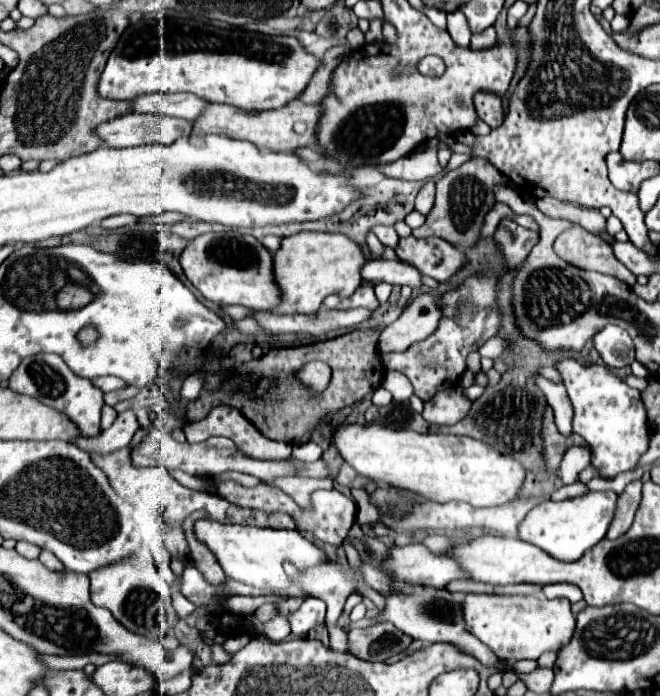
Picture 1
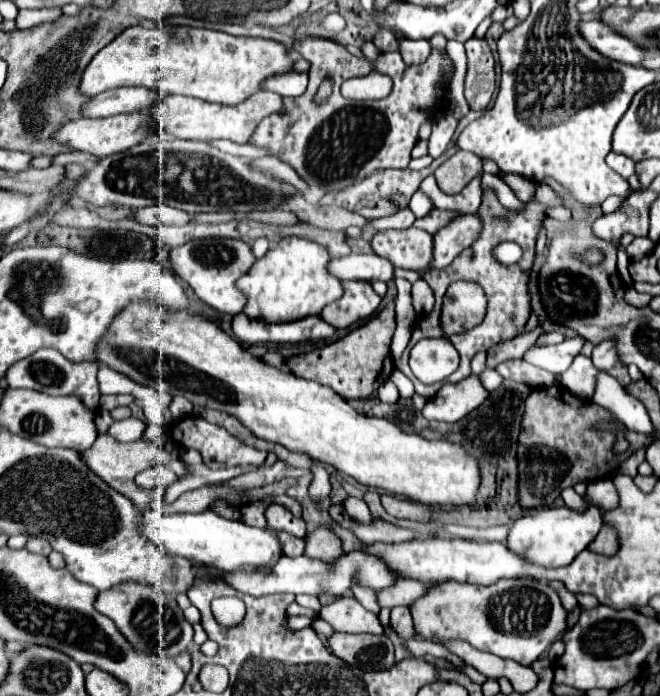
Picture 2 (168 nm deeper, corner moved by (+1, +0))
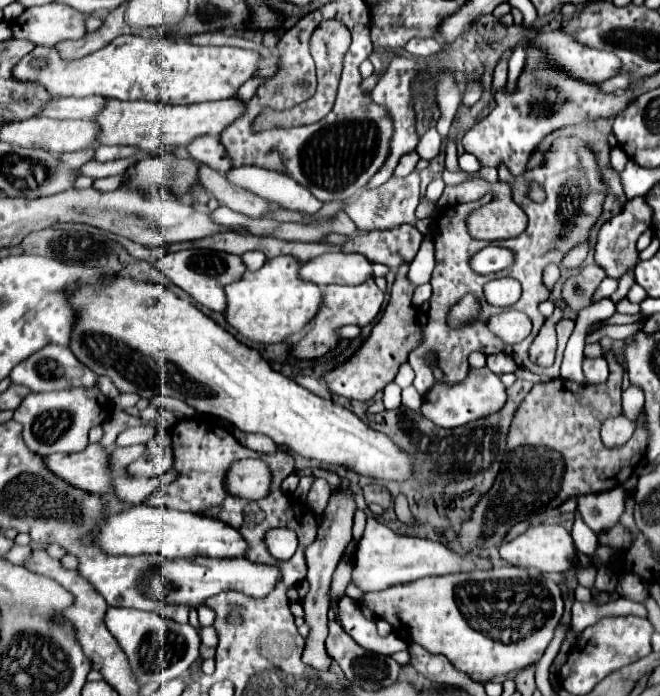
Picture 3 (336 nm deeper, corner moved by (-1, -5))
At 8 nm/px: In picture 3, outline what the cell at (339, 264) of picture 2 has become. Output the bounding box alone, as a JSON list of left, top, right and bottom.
[303,254,373,286]

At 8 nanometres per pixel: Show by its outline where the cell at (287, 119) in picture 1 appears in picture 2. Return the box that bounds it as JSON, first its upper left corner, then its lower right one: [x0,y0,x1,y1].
[149,91,283,143]

